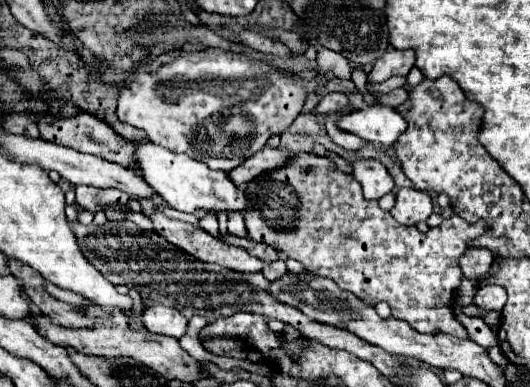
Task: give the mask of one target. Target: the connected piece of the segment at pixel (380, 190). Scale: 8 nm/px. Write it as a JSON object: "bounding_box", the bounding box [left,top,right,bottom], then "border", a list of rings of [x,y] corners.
{"bounding_box":[352,160,394,200],"border":[[[356,160],[352,162],[352,176],[362,184],[364,198],[378,200],[394,190],[394,180],[386,166],[378,160]]]}

